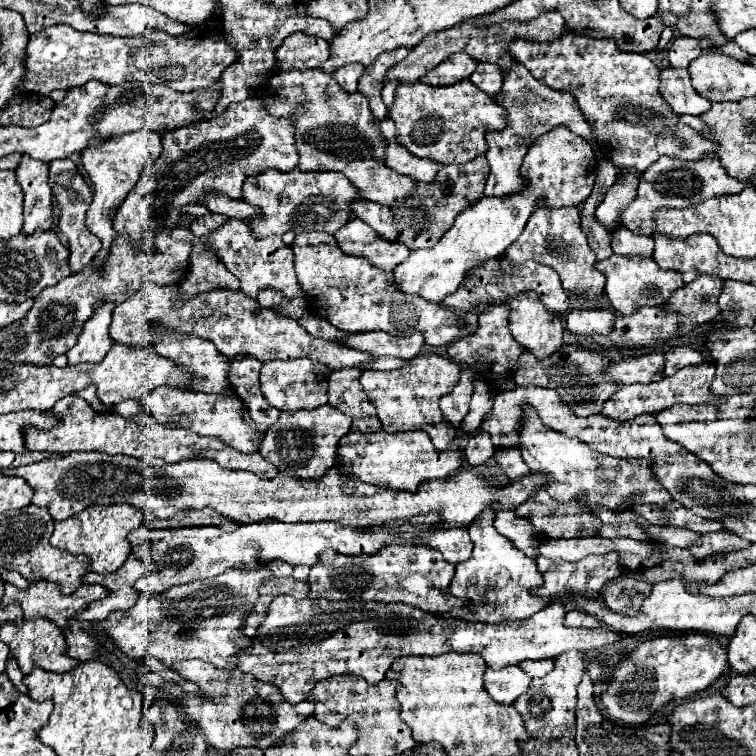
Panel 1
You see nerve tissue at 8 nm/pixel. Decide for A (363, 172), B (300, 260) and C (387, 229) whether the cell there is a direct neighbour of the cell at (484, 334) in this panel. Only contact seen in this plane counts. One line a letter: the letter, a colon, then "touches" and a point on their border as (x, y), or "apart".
A: apart
B: touches (453, 341)
C: apart

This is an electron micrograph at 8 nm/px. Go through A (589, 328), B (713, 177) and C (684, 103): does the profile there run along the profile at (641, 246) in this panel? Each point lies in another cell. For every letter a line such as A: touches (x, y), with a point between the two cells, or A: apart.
A: apart
B: touches (635, 232)
C: apart

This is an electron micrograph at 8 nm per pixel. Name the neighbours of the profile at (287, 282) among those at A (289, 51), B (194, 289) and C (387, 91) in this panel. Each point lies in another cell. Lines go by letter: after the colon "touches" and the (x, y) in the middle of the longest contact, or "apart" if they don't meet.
A: apart
B: touches (223, 264)
C: apart

